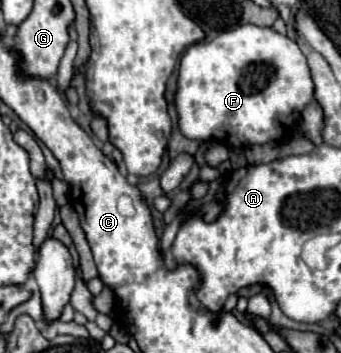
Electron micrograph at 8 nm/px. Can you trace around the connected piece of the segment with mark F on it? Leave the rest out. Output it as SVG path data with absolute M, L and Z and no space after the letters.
M244 24L214 40L192 44L178 74L176 110L186 138L218 140L228 146L252 146L284 140L302 108L312 102L314 84L298 44L272 28Z

